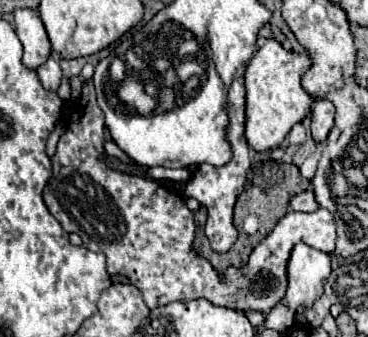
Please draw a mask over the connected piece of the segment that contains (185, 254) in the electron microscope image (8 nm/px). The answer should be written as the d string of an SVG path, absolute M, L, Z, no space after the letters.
M89 82L83 86L83 94L75 104L69 126L57 142L57 152L51 158L53 176L47 182L43 198L49 212L67 232L79 234L85 248L101 250L107 256L109 274L119 274L121 264L121 272L135 288L141 290L149 308L205 298L215 306L269 314L271 308L285 300L287 262L297 242L305 242L307 246L327 254L333 252L335 218L325 208L311 214L289 210L271 234L253 248L247 264L239 270L225 270L223 280L219 280L219 274L211 262L193 250L195 220L193 212L185 204L185 198L165 190L151 178L131 176L107 168L101 158L105 152L103 132L103 112L97 106L95 90Z

